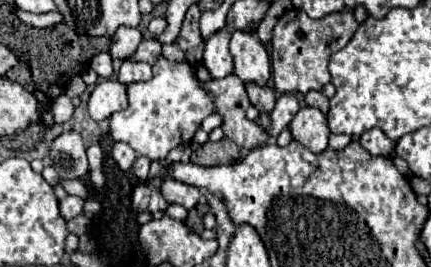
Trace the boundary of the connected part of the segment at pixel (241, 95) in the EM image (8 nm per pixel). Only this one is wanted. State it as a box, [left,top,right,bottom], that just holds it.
[199,73,269,149]

